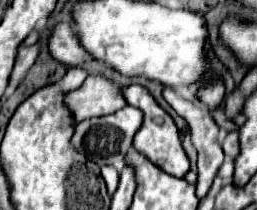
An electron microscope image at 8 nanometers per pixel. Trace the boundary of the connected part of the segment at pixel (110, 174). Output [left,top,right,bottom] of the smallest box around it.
[102,166,118,194]

